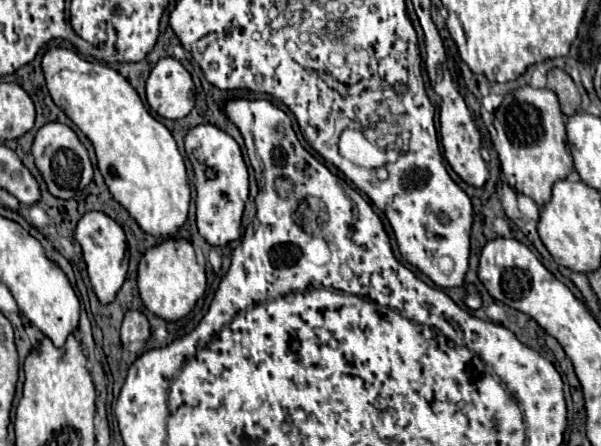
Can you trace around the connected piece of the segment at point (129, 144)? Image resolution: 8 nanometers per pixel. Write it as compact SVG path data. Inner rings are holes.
M56 47L46 51L42 59L42 69L54 103L92 141L98 159L98 171L102 173L104 183L110 195L114 197L114 201L118 201L130 213L130 217L140 225L144 233L162 235L162 237L176 235L178 229L188 219L190 187L186 177L186 165L172 133L146 111L144 103L140 101L132 85L118 71L106 67L100 61L88 61L80 57L76 51Z

